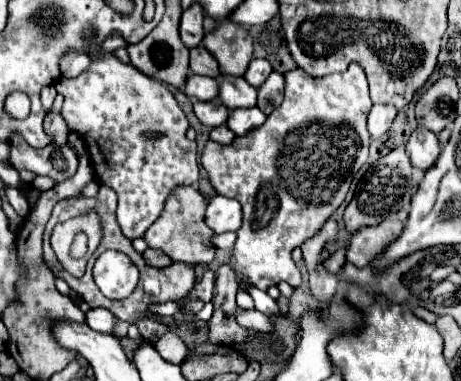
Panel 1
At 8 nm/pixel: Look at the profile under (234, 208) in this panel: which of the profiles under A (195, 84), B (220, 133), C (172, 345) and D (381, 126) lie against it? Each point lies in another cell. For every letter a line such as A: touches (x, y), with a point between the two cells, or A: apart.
A: apart
B: apart
C: apart
D: apart

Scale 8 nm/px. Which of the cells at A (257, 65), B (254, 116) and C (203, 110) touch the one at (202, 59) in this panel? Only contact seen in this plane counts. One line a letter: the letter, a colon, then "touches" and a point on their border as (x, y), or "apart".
A: apart
B: apart
C: apart

